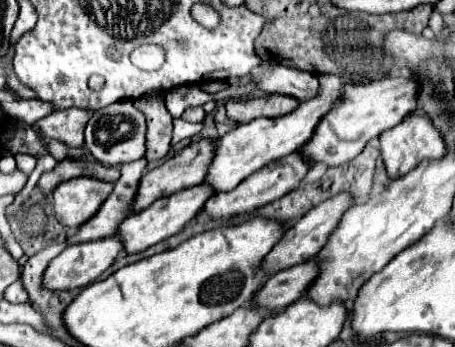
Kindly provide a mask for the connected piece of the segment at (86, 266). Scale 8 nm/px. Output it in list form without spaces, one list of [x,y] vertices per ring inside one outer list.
[[[109,236],[101,238],[95,242],[81,242],[81,244],[69,244],[55,260],[49,262],[45,276],[43,276],[43,286],[49,290],[73,290],[73,288],[83,288],[91,282],[95,282],[113,262],[115,258],[123,252],[123,240],[119,236]]]

